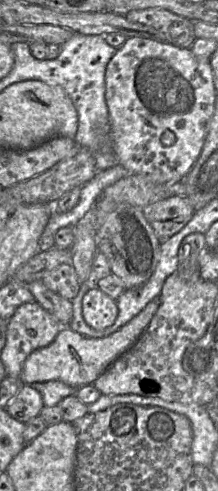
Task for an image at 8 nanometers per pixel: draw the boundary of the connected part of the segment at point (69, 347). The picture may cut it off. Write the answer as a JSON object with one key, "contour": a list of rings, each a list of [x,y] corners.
{"contour":[[[155,297],[144,309],[128,323],[109,336],[92,338],[84,336],[69,326],[62,326],[52,343],[34,350],[24,361],[20,374],[21,384],[33,384],[45,381],[62,381],[69,386],[79,388],[93,382],[122,354],[129,350],[147,328],[160,305]]]}

